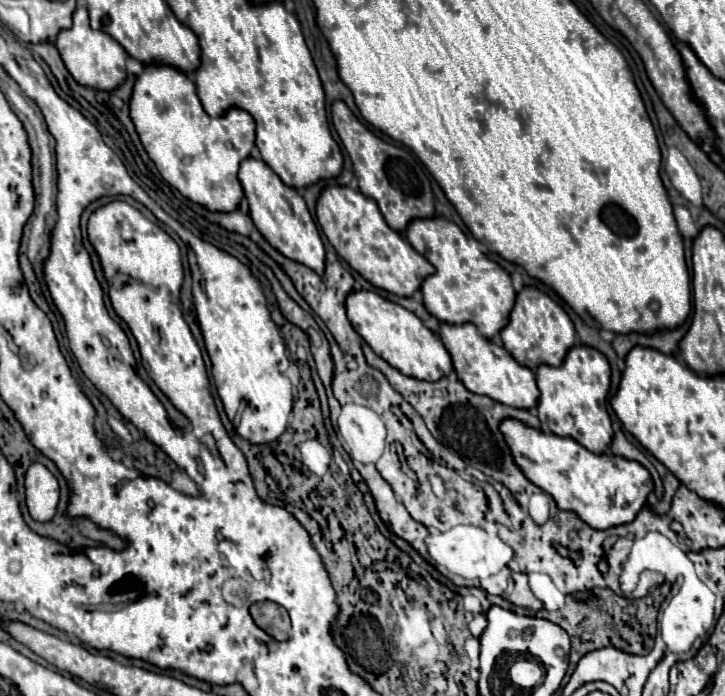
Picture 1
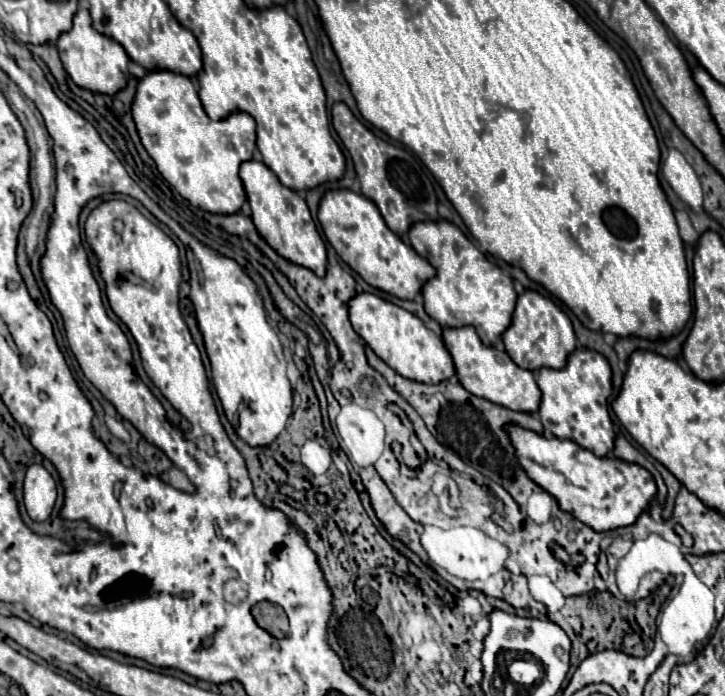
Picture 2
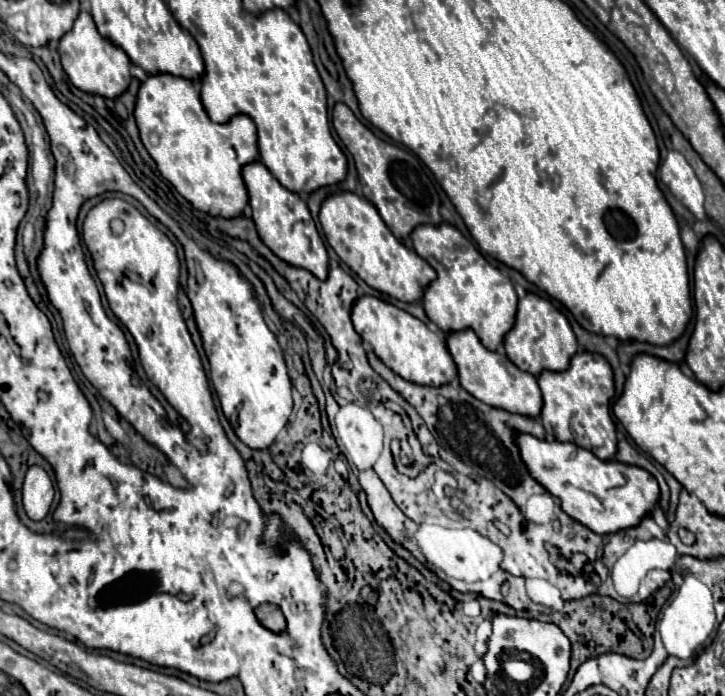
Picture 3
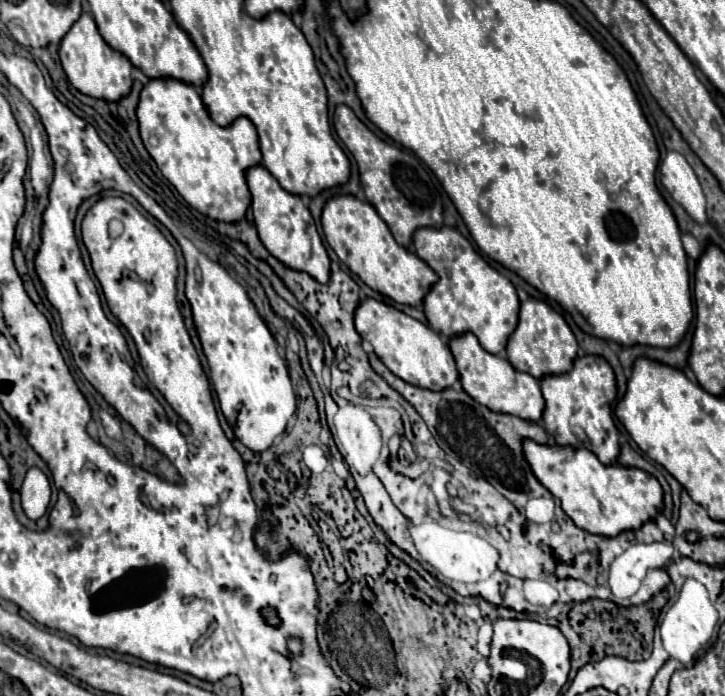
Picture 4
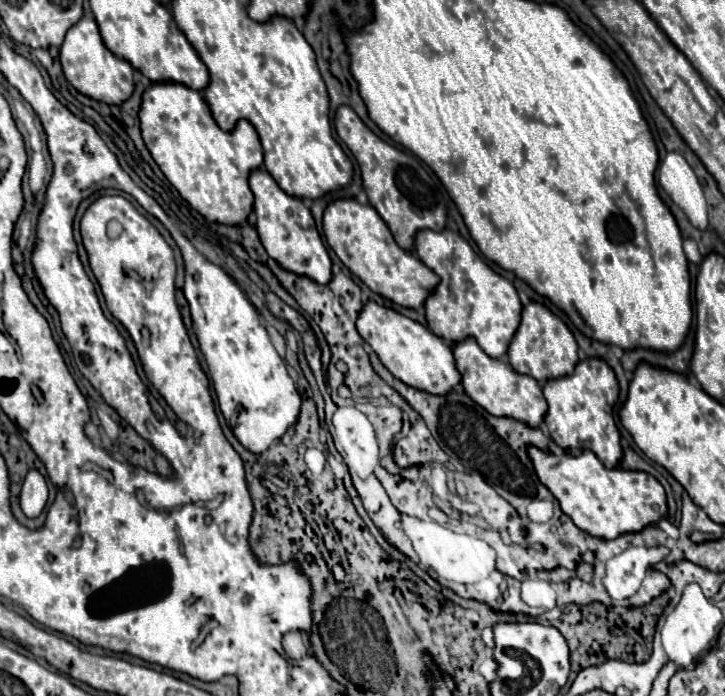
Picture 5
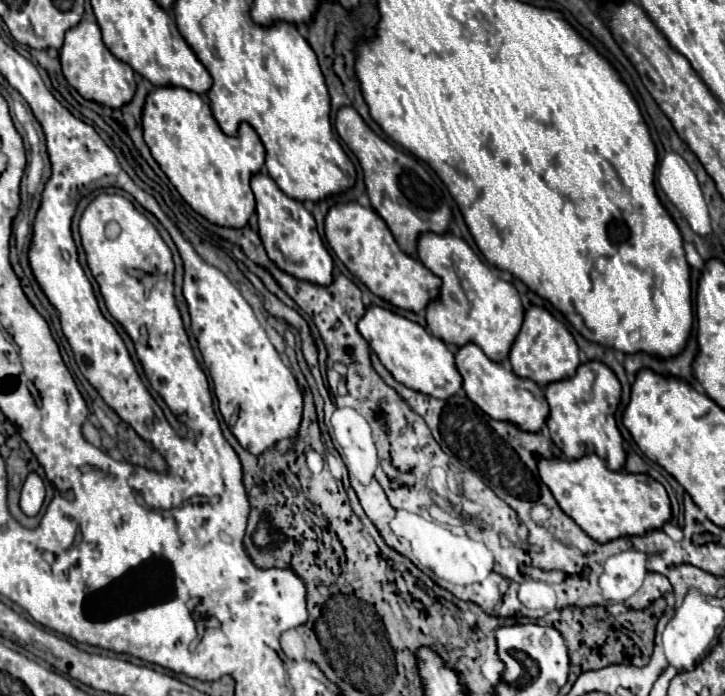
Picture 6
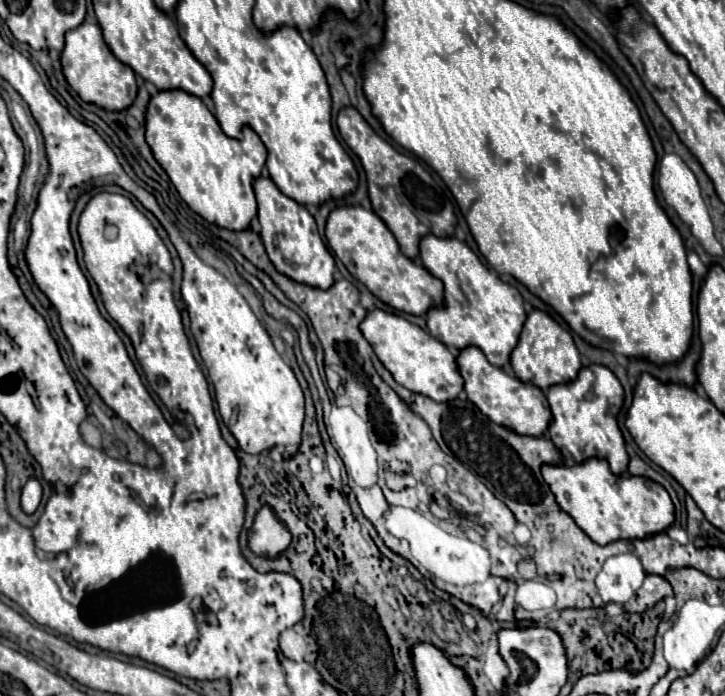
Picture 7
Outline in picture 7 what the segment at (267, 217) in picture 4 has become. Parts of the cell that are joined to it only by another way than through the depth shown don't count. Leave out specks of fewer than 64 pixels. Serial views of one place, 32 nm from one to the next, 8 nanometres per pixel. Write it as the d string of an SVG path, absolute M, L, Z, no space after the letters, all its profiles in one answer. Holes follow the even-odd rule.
M258 176L254 180L254 194L258 200L260 238L276 270L296 282L316 288L330 288L334 282L334 258L326 250L312 214L296 200L284 196L266 176Z

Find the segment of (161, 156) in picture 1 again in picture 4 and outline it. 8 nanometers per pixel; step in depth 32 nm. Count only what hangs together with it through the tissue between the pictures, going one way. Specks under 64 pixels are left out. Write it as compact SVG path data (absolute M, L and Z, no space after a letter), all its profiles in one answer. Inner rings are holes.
M170 76L148 80L140 92L136 116L146 150L162 176L192 208L212 220L236 222L244 218L250 206L244 172L262 160L256 128L248 118L240 116L230 126L214 124L198 88Z

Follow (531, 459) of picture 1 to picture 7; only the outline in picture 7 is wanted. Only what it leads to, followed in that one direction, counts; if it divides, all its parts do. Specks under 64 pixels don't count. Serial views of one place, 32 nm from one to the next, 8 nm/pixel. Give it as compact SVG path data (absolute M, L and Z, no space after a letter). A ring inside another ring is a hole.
M588 458L580 464L542 464L542 478L550 486L560 508L596 542L608 544L614 540L648 538L664 532L674 522L674 506L658 482L646 476L616 476L600 458Z

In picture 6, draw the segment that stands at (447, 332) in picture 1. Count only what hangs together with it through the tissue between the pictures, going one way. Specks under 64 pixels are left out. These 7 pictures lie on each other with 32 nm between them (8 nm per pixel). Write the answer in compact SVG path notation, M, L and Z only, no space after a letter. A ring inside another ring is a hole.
M468 342L456 350L456 366L464 380L464 392L488 416L496 420L510 420L518 424L522 430L530 432L538 432L542 428L542 424L548 418L548 402L544 398L544 390L540 390L540 386L534 380L520 378L502 362L490 360L474 342Z

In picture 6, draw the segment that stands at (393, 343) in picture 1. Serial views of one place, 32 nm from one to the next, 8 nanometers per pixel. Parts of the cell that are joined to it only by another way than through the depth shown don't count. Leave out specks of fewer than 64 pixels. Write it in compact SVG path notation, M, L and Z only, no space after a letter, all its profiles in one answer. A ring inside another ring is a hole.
M368 306L358 322L358 330L370 348L376 352L380 362L390 370L390 374L404 386L424 392L434 398L450 398L462 388L462 376L456 370L454 354L436 336L432 336L420 324L380 306Z

